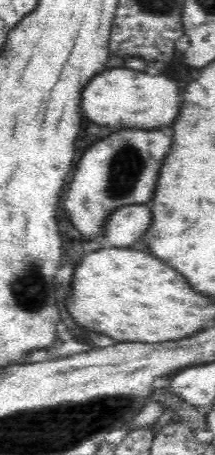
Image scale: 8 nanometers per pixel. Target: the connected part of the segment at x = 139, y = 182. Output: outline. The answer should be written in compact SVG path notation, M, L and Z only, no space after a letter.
M123 128L109 131L113 131L105 133L109 137L97 141L81 155L77 169L73 171L69 191L63 199L73 226L89 241L104 241L102 227L114 209L149 203L157 187L157 175L161 171L159 165L163 165L173 141L171 135L165 135L161 129Z

